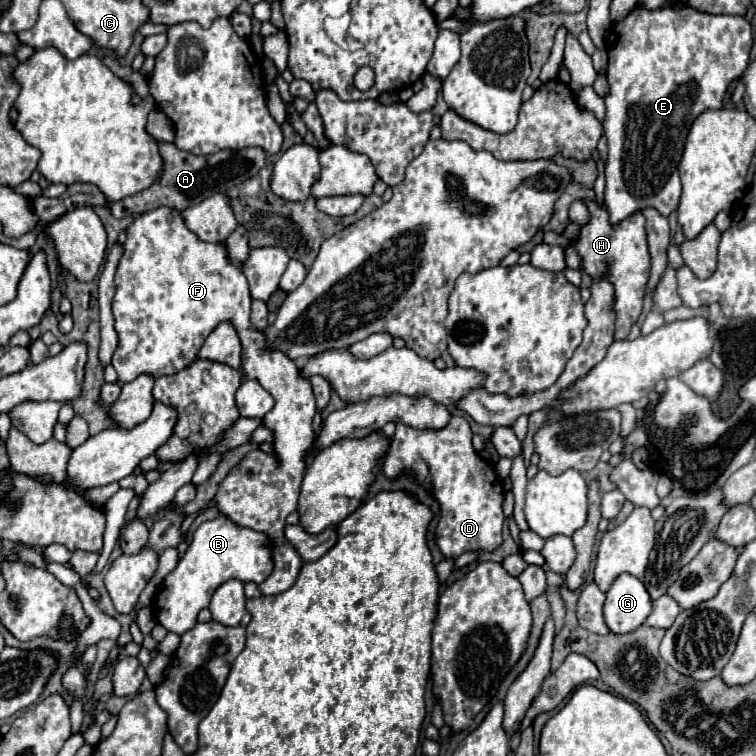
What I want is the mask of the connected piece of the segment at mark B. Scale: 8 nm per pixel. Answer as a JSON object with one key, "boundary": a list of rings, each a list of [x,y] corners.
{"boundary":[[[225,515],[201,523],[193,533],[193,541],[189,543],[179,565],[165,577],[151,603],[151,607],[155,607],[157,611],[157,621],[167,631],[183,635],[185,631],[197,625],[199,611],[209,607],[213,591],[225,581],[237,579],[243,583],[247,581],[253,581],[257,585],[263,583],[273,571],[271,549],[267,543],[269,539],[265,533],[239,527]]]}

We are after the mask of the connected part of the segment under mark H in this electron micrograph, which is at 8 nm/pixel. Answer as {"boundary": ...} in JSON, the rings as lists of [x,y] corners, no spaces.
{"boundary":[[[583,199],[589,209],[589,221],[581,227],[581,233],[575,241],[575,249],[581,257],[581,269],[591,275],[593,281],[607,279],[615,287],[615,339],[621,341],[629,335],[631,325],[639,319],[643,309],[643,297],[647,289],[651,259],[647,249],[647,235],[645,235],[645,217],[641,211],[629,215],[619,223],[609,221],[607,207],[597,203],[597,199]]]}

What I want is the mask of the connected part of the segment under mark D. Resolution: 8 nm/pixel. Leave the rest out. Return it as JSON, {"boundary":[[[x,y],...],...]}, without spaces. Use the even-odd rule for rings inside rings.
{"boundary":[[[451,417],[443,429],[413,429],[399,423],[383,457],[383,473],[395,477],[403,469],[417,473],[417,481],[433,491],[441,505],[441,521],[437,525],[437,545],[445,557],[459,557],[473,549],[493,551],[501,545],[501,511],[503,481],[497,479],[493,465],[483,459],[471,445],[471,427],[463,417]]]}

